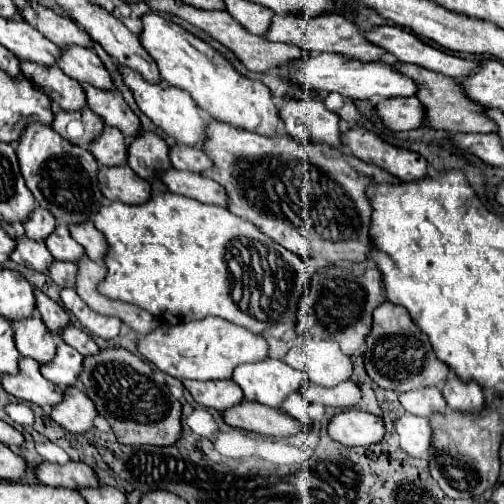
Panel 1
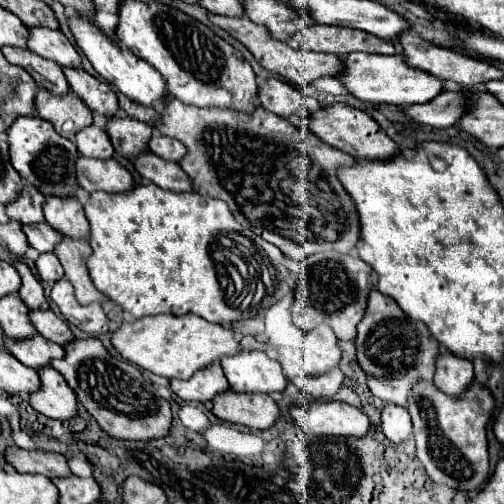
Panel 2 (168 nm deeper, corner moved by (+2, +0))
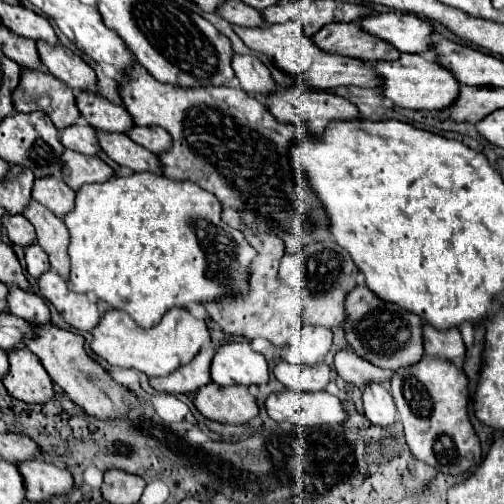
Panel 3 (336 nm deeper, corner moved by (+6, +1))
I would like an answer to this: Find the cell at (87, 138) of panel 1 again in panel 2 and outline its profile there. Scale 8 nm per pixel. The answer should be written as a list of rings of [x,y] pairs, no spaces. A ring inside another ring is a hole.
[[[38,90],[34,104],[36,104],[36,114],[52,122],[54,128],[58,128],[60,132],[66,120],[74,122],[72,134],[92,124],[90,108],[74,92],[64,94],[64,96],[54,96],[48,90]]]

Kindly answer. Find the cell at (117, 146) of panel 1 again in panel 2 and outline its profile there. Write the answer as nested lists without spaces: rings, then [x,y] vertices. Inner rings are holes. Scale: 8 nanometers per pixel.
[[[94,124],[76,132],[76,146],[82,156],[90,156],[90,158],[108,160],[114,154],[114,148],[112,148],[108,134]]]

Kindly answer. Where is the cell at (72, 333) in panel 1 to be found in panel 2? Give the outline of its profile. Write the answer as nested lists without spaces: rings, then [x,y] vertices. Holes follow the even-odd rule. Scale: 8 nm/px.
[[[30,310],[30,322],[38,334],[42,334],[46,340],[58,342],[60,346],[74,340],[74,334],[66,322],[60,320],[52,310]]]

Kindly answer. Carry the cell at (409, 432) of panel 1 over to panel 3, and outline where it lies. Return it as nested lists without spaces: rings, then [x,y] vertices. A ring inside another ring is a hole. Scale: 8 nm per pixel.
[[[368,385],[364,389],[364,415],[380,427],[390,427],[396,423],[396,405],[388,389],[382,385]]]

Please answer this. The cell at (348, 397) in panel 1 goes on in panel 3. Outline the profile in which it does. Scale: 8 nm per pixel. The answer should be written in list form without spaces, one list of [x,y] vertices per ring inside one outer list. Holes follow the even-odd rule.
[[[278,363],[274,367],[274,375],[290,391],[324,391],[332,379],[332,369],[326,363],[318,365]]]

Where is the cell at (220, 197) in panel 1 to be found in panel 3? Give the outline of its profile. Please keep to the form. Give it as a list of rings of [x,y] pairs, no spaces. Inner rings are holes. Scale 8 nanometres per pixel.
[[[98,131],[98,139],[100,139],[102,151],[110,159],[114,159],[118,165],[128,167],[134,173],[140,173],[140,171],[162,173],[160,157],[154,155],[154,153],[150,153],[148,149],[142,149],[138,143],[130,141],[128,135]]]

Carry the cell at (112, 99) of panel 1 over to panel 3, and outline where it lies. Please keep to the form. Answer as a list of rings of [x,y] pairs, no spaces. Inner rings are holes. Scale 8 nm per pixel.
[[[38,41],[38,53],[44,67],[62,83],[72,87],[76,93],[80,91],[96,91],[98,79],[94,69],[76,53],[68,51],[64,45],[48,45]]]

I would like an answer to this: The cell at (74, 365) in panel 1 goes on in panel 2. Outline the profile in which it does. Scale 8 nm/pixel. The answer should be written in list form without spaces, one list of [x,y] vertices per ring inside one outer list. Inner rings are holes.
[[[34,334],[32,338],[20,338],[20,340],[4,336],[4,344],[14,358],[18,358],[22,364],[34,370],[48,366],[54,358],[62,358],[64,354],[62,346],[42,338],[40,334]]]

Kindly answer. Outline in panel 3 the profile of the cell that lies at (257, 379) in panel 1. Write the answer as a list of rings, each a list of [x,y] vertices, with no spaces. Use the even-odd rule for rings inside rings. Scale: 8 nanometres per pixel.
[[[226,343],[212,359],[212,381],[230,385],[266,385],[270,381],[270,371],[264,355],[250,349],[248,343]]]

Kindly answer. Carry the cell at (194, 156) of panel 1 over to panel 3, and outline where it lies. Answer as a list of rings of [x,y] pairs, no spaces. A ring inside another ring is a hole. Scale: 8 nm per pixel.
[[[132,127],[126,135],[156,155],[168,151],[172,145],[170,133],[162,127]]]

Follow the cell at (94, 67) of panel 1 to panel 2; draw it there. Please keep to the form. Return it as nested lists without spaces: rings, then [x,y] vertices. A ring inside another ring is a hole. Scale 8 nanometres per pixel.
[[[28,26],[28,50],[40,54],[42,58],[50,58],[60,66],[70,66],[70,68],[82,68],[80,64],[80,54],[76,48],[68,42],[68,38],[60,30],[52,28],[36,28]]]

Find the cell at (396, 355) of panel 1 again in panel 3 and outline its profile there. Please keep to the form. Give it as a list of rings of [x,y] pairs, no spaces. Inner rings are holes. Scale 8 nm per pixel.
[[[356,287],[354,291],[348,293],[346,297],[346,311],[348,319],[344,323],[346,331],[346,341],[354,349],[356,355],[362,359],[370,361],[372,365],[380,369],[390,369],[398,371],[402,367],[414,365],[422,359],[424,355],[424,345],[422,345],[422,319],[414,313],[408,313],[406,309],[386,303],[376,293],[370,293],[368,287]]]

